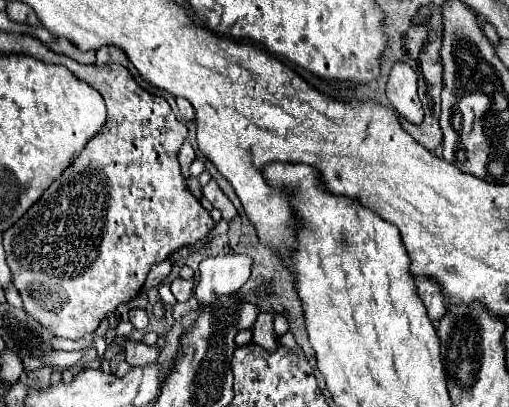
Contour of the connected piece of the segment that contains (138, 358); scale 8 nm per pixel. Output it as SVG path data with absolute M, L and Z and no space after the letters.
M125 340L125 354L127 354L127 362L131 366L147 366L153 364L159 356L159 348L157 346L147 346L147 344L139 344L133 340Z

